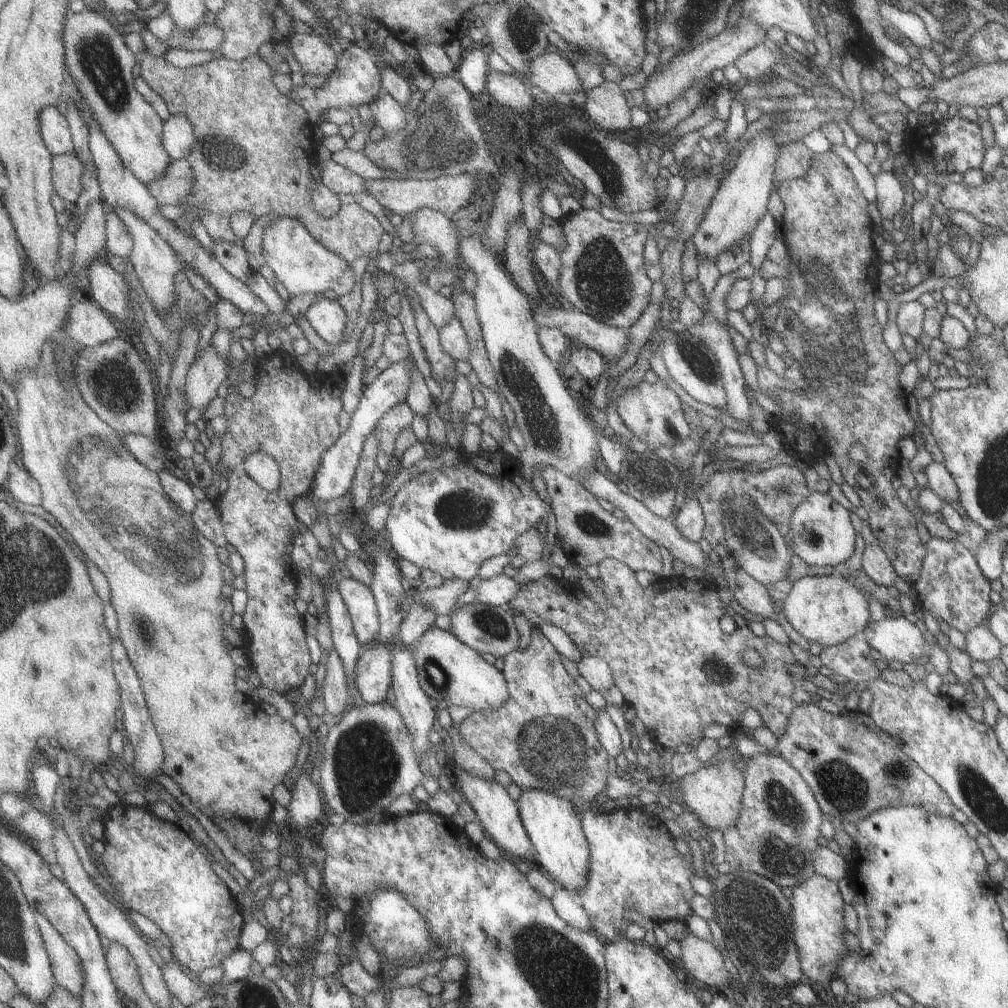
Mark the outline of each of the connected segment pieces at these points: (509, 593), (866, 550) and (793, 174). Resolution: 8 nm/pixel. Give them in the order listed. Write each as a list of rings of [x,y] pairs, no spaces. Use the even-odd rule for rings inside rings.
[[[500,572],[490,578],[482,579],[482,582],[476,586],[476,598],[473,602],[496,607],[506,606],[520,588],[522,586],[516,584],[514,578]]]
[[[877,542],[865,544],[860,556],[860,566],[878,586],[895,586],[896,572],[886,553]]]
[[[800,140],[780,145],[780,154],[774,164],[774,182],[786,182],[792,178],[804,178],[812,166],[812,152]]]

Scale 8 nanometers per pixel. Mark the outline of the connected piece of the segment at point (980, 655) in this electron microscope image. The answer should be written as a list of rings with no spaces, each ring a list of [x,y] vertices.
[[[984,624],[974,626],[964,634],[964,648],[971,659],[988,662],[1000,658],[1002,644]]]

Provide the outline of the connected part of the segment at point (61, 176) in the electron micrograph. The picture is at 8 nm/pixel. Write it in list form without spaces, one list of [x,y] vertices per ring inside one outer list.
[[[63,154],[55,156],[55,189],[66,202],[77,204],[84,192],[84,174],[86,166],[77,155]]]

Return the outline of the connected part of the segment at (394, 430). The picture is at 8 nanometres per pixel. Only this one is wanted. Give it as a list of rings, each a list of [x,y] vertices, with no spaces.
[[[409,402],[398,404],[396,408],[392,408],[388,414],[382,417],[375,428],[378,438],[382,440],[380,444],[380,456],[378,457],[379,467],[388,472],[389,466],[396,452],[396,440],[400,438],[400,434],[408,428],[412,428],[416,413]]]

